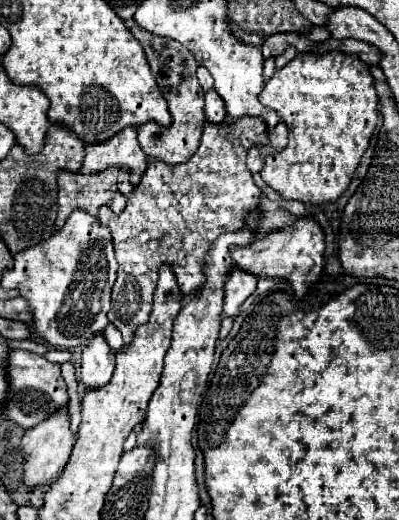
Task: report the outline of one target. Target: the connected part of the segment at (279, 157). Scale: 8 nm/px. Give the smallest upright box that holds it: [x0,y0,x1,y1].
[258,51,378,205]

